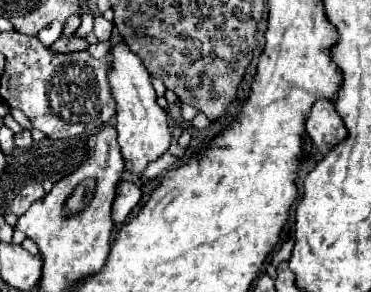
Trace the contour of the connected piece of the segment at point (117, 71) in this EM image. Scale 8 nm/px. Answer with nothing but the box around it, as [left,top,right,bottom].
[108,40,170,174]

